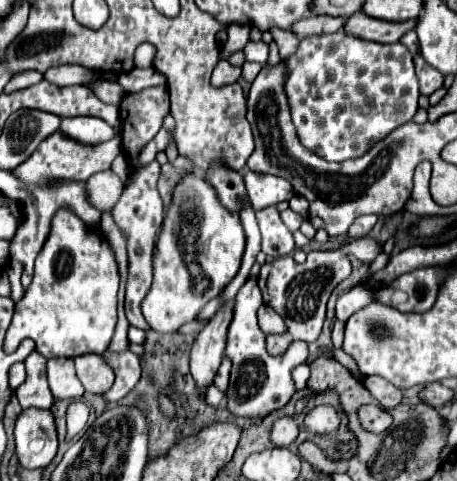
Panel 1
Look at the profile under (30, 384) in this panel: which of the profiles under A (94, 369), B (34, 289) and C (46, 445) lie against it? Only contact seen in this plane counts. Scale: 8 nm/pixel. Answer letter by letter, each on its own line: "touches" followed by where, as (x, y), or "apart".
A: apart
B: touches (40, 354)
C: touches (37, 408)

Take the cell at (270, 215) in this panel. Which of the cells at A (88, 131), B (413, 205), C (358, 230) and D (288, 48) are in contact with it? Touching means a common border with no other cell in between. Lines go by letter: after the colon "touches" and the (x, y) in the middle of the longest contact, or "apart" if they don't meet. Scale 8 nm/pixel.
A: apart
B: apart
C: apart
D: apart

